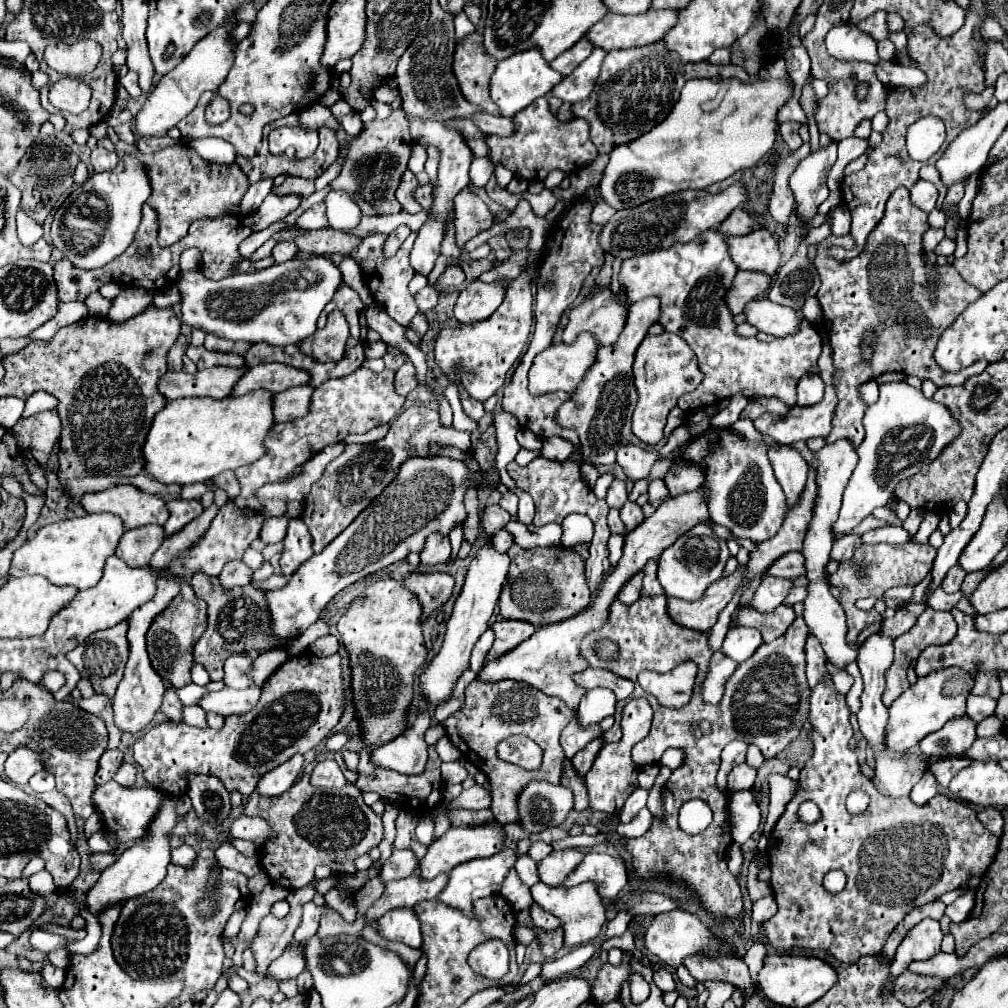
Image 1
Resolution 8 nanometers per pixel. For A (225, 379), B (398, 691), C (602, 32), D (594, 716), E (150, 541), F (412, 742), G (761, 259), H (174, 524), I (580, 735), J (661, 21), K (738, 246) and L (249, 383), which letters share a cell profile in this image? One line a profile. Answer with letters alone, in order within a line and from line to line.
A
B
C J
D
E
F
G K
H
I
L

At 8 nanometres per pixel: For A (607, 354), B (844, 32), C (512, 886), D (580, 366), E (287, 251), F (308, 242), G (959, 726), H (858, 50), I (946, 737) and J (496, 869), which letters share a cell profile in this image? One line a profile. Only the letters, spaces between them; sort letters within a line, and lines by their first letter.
A
B H
C
D
E
F
G I
J

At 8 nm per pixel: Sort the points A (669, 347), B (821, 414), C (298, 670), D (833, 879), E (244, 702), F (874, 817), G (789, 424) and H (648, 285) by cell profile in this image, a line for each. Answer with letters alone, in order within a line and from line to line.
A
B G
C
D
E
F
H

